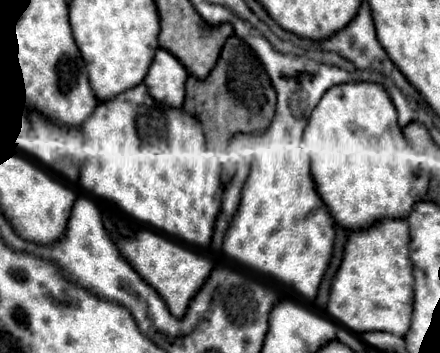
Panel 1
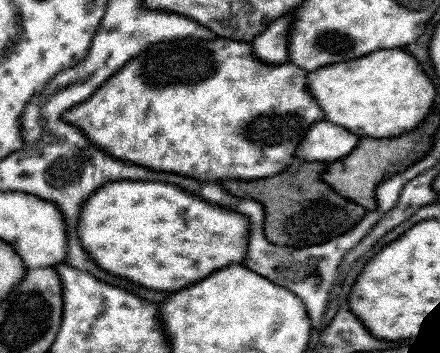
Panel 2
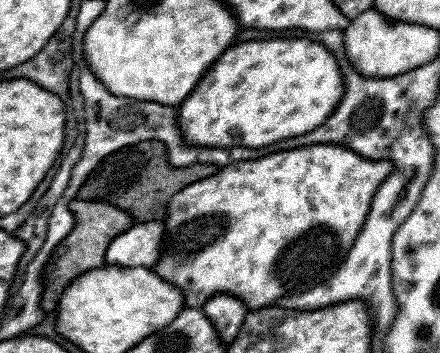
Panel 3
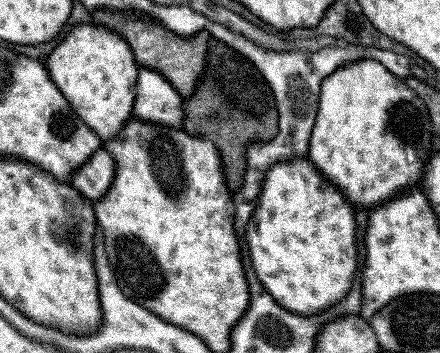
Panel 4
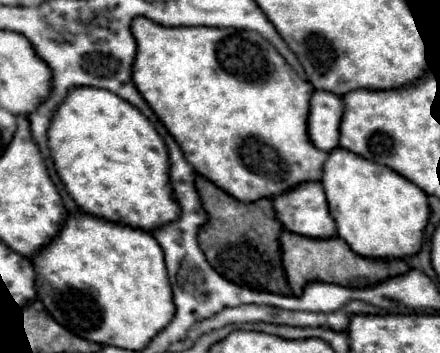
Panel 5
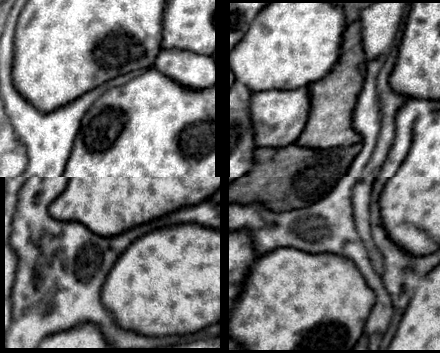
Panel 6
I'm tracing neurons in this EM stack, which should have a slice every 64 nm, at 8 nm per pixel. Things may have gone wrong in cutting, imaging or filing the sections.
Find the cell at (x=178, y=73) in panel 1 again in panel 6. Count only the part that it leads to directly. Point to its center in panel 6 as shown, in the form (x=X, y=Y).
(x=277, y=116)

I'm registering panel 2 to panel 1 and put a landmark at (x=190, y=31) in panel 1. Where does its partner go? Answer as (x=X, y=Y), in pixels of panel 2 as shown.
(x=377, y=168)

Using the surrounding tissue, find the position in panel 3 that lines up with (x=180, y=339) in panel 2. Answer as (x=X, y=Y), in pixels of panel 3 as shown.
(x=197, y=9)

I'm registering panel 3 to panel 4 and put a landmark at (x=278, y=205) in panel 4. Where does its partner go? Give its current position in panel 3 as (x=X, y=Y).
(x=233, y=117)

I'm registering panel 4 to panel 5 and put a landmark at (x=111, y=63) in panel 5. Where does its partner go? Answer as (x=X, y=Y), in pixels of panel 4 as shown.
(x=266, y=329)

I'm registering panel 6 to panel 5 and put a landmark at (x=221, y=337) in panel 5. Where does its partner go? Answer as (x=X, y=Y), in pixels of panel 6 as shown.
(x=383, y=214)

